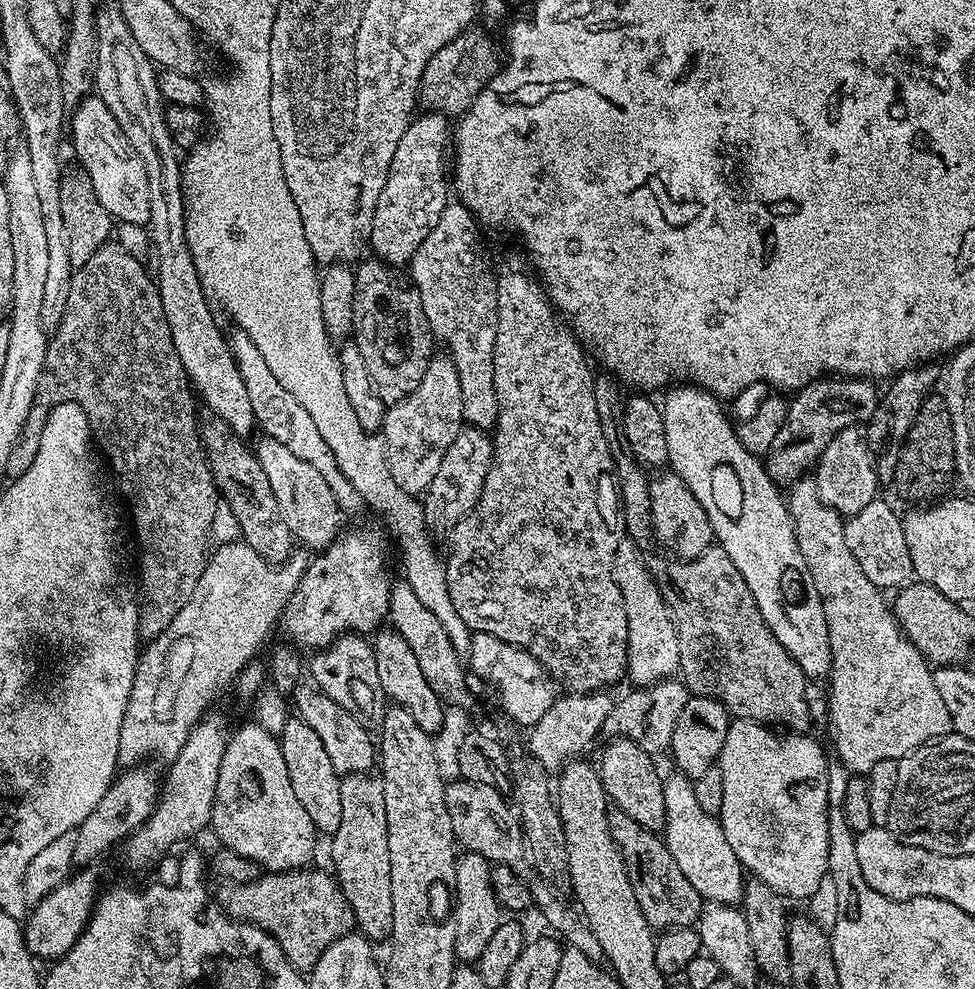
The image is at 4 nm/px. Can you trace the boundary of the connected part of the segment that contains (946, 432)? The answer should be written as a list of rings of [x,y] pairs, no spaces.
[[[930,394],[922,402],[922,410],[918,410],[918,418],[914,418],[910,434],[906,434],[904,443],[900,445],[894,488],[900,491],[900,496],[904,500],[936,502],[949,495],[948,487],[954,484],[955,476],[956,451],[950,410],[943,395]]]

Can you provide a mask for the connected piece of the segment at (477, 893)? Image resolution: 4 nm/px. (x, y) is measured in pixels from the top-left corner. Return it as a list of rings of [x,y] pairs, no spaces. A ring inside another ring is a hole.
[[[465,851],[456,862],[456,905],[452,908],[450,923],[454,930],[455,956],[460,962],[479,960],[482,950],[486,950],[494,930],[502,923],[502,909],[496,892],[492,888],[493,865],[478,854]]]

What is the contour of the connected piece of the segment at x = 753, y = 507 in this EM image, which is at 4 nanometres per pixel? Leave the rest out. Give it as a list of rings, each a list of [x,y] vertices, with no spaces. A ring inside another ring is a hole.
[[[672,386],[664,394],[662,411],[670,471],[690,486],[690,494],[694,494],[702,510],[706,510],[715,543],[730,554],[730,562],[734,562],[734,566],[738,566],[738,574],[746,578],[746,586],[750,586],[750,594],[754,594],[754,602],[758,602],[758,610],[762,610],[762,618],[766,626],[770,626],[774,638],[782,642],[790,658],[798,662],[809,681],[823,681],[832,671],[826,614],[822,610],[822,598],[818,598],[818,590],[814,590],[814,578],[810,578],[810,570],[806,570],[806,558],[802,558],[802,550],[798,550],[792,518],[788,515],[781,489],[770,478],[765,461],[738,442],[733,421],[728,421],[720,405],[723,403],[711,392],[695,386]]]

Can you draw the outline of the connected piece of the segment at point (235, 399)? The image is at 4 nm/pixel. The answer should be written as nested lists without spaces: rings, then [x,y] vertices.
[[[118,6],[99,9],[96,17],[96,75],[94,77],[94,92],[100,100],[106,104],[106,109],[114,114],[122,131],[129,138],[130,143],[138,152],[142,162],[146,166],[146,175],[150,188],[150,218],[146,225],[150,233],[150,244],[156,250],[156,256],[160,259],[160,276],[158,275],[158,287],[162,298],[163,310],[166,314],[166,322],[172,331],[172,341],[178,350],[178,358],[186,370],[189,381],[198,393],[199,399],[209,408],[211,415],[222,419],[231,426],[237,435],[248,438],[257,427],[254,414],[254,406],[250,406],[250,394],[246,394],[246,382],[242,382],[242,374],[238,370],[235,358],[232,357],[232,345],[229,337],[224,336],[216,316],[212,313],[213,305],[210,297],[204,292],[198,270],[194,266],[194,258],[188,249],[186,242],[186,230],[184,229],[184,178],[182,175],[182,160],[178,155],[176,143],[170,138],[170,130],[166,130],[166,118],[164,117],[165,101],[160,101],[160,84],[156,81],[157,69],[152,60],[142,54],[142,46],[130,34],[130,26],[126,26],[126,18]]]

